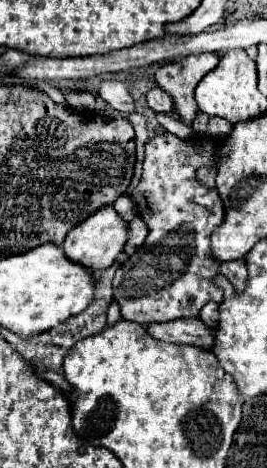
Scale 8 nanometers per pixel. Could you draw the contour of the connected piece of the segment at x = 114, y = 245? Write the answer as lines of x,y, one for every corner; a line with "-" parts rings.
107,206
107,210
99,210
99,214
93,214
93,218
87,218
83,224
75,226
65,242
63,242
63,252
65,256
75,262
81,264
83,268
91,270
91,274
99,274
101,270
109,268
117,254
123,252
123,246
127,242
127,222
113,210
113,206

